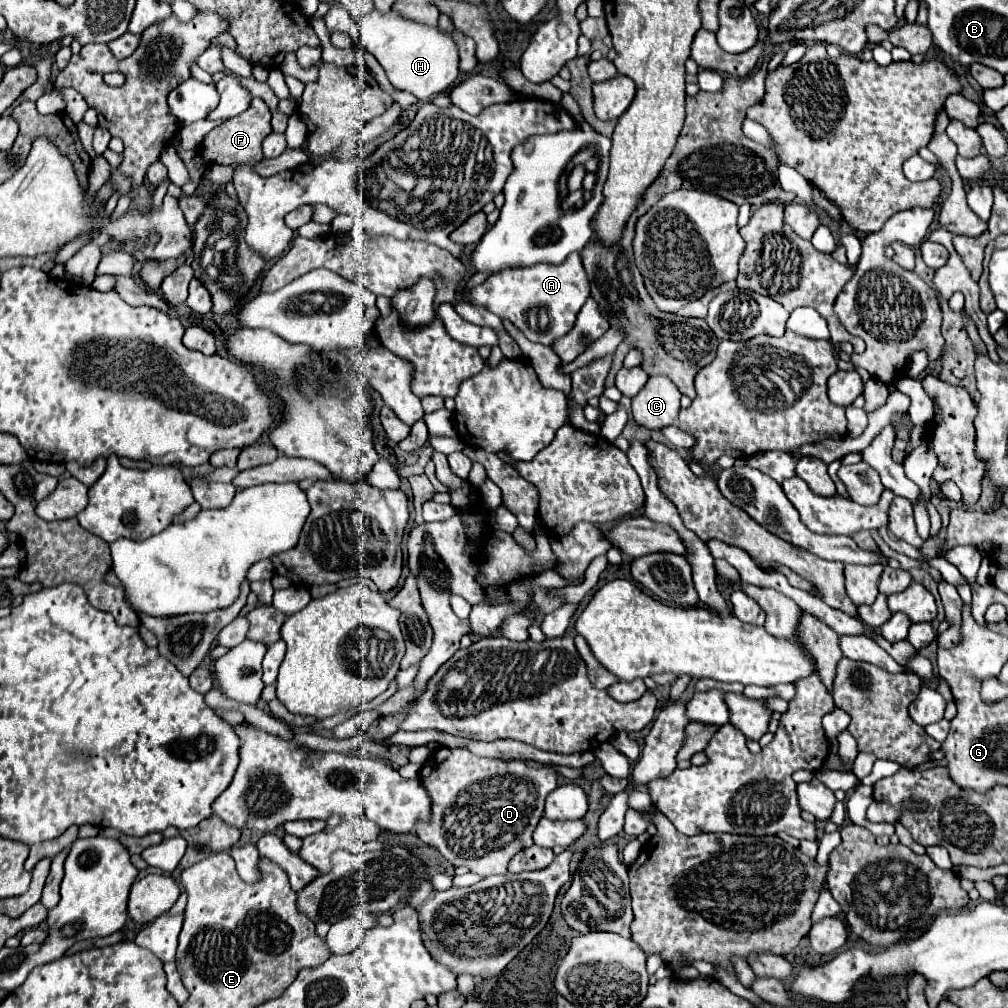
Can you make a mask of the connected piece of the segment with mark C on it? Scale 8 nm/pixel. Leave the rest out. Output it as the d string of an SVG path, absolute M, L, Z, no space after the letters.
M654 375L632 399L634 421L646 429L664 429L672 425L680 411L680 391L664 375Z

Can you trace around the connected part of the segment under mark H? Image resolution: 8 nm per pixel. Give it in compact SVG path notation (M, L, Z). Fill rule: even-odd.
M372 9L358 23L362 35L362 47L372 53L382 69L386 71L390 83L406 93L412 93L420 101L430 101L438 93L444 93L452 87L458 71L458 47L448 33L442 33L438 27L422 25L410 21L390 9L390 13L380 13Z

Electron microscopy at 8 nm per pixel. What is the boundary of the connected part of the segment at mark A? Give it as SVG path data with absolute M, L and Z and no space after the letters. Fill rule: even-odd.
M572 253L562 265L542 263L542 265L504 269L502 273L494 273L482 285L478 285L470 291L470 303L484 305L494 315L498 315L502 319L510 319L526 335L526 339L530 339L534 343L542 343L542 345L552 345L558 337L566 335L572 329L576 315L582 309L582 305L586 303L588 295L590 295L590 281L588 281L584 265L580 261L580 253Z

